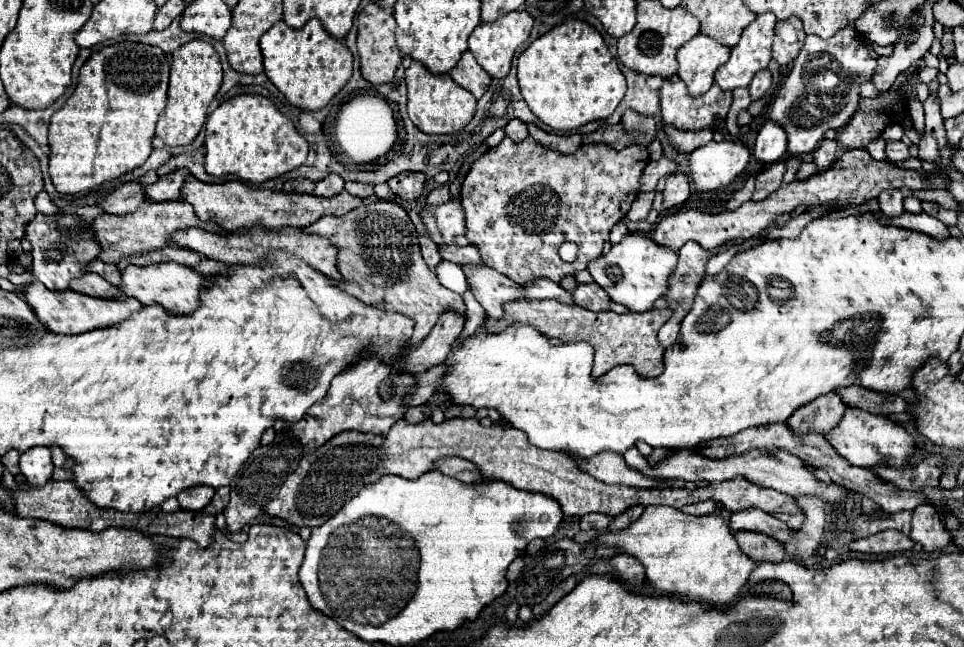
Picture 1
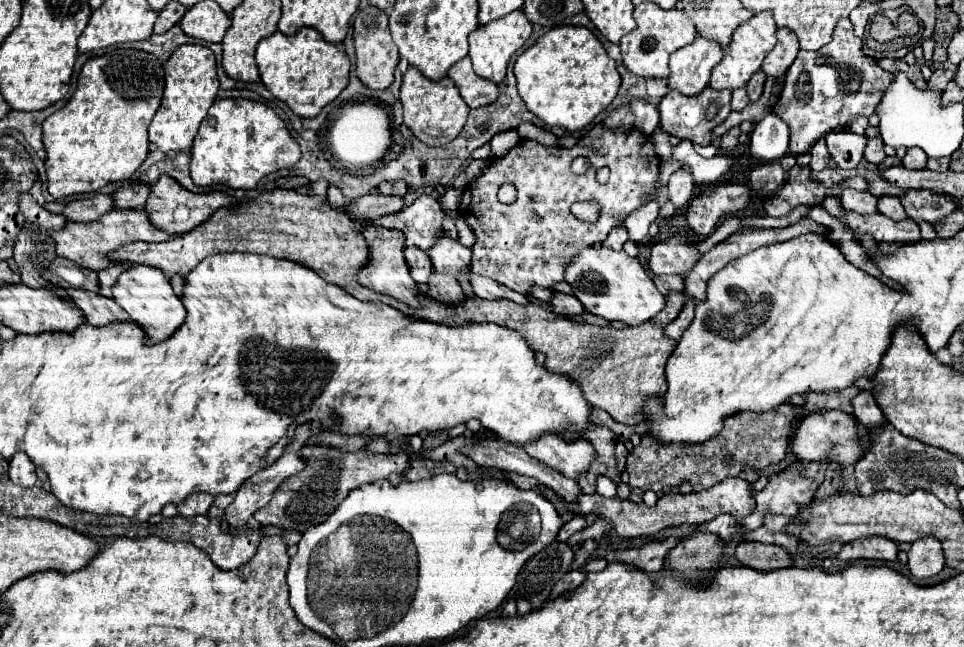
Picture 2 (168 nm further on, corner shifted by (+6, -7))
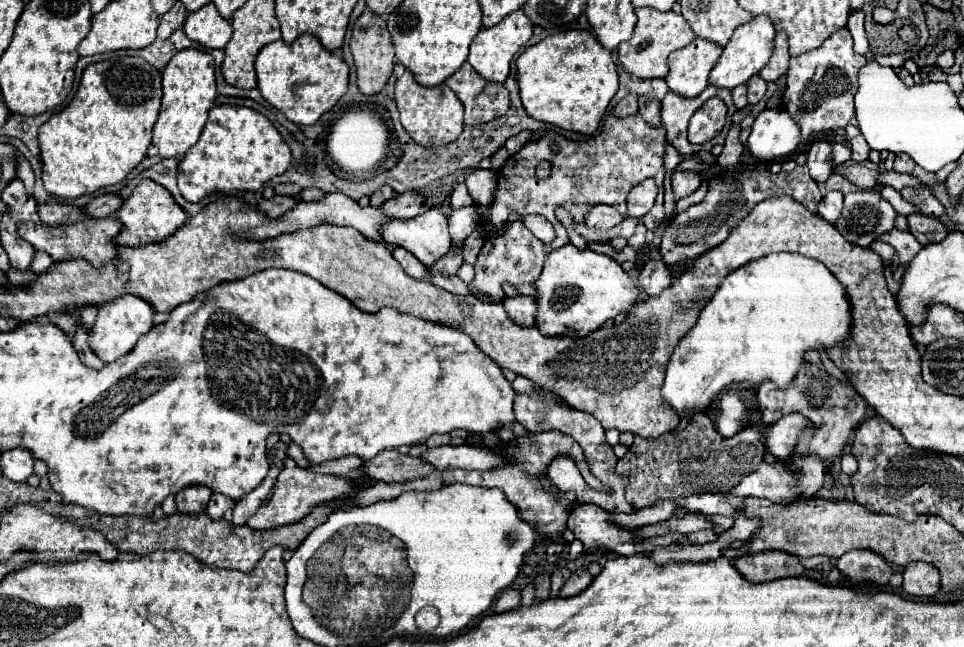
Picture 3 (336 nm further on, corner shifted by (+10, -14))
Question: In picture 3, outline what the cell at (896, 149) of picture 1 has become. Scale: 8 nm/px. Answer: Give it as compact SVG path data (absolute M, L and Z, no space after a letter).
M856 135L854 139L850 139L850 149L852 149L852 161L856 161L856 163L866 163L868 161L870 147L868 147L868 143L862 135Z

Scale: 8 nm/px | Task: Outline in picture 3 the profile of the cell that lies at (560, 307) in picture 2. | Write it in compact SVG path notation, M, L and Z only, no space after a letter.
M516 295L516 297L506 297L504 299L504 307L508 311L508 315L514 319L514 323L518 325L536 325L536 313L538 313L538 301L534 297L524 297L524 295Z

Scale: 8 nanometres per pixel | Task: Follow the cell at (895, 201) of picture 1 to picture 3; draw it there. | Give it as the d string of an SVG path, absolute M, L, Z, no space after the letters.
M830 191L824 195L824 199L818 203L818 215L822 215L826 221L836 223L844 209L844 193L842 191Z

